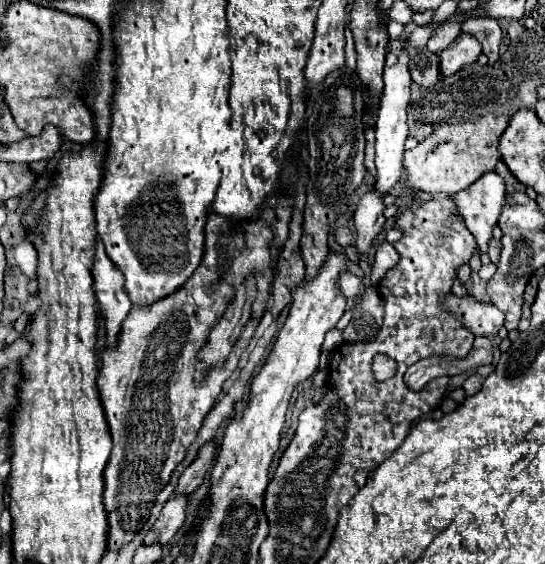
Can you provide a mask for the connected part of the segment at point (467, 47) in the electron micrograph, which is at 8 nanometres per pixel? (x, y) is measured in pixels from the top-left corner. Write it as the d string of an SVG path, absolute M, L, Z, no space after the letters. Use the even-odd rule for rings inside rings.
M461 34L447 50L439 54L439 64L441 64L441 76L447 78L461 70L467 64L473 64L477 56L481 54L481 44L477 42L475 36L471 34Z

